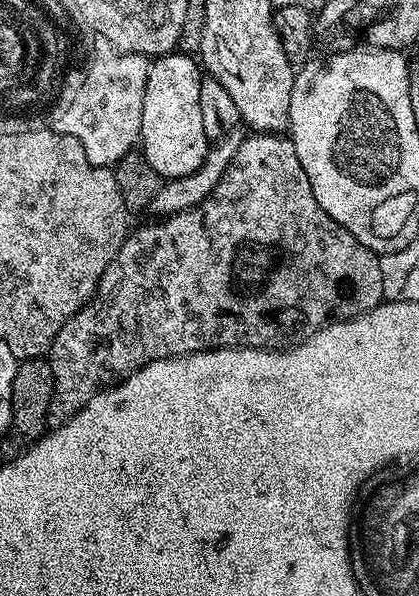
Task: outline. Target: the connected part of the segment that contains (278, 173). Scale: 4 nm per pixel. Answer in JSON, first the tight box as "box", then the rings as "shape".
{"box":[47,133,383,426],"shape":[[[255,133],[244,136],[241,147],[237,147],[237,155],[233,163],[221,175],[221,183],[213,187],[213,191],[197,207],[184,213],[175,213],[172,217],[159,219],[156,225],[143,225],[140,229],[132,228],[128,232],[125,243],[121,243],[121,251],[117,251],[109,267],[101,275],[99,286],[86,305],[82,305],[67,320],[65,327],[57,331],[49,350],[49,360],[53,371],[53,399],[49,399],[47,412],[48,426],[64,425],[77,411],[89,403],[105,389],[124,381],[150,361],[164,361],[167,357],[186,357],[188,353],[200,353],[206,349],[226,349],[228,347],[246,347],[249,349],[277,349],[290,347],[319,332],[332,321],[346,321],[348,317],[356,317],[367,313],[373,307],[383,304],[383,288],[381,287],[381,267],[379,257],[369,247],[365,247],[341,223],[337,223],[317,203],[313,191],[309,187],[309,175],[305,175],[305,167],[301,167],[301,159],[297,159],[297,147],[290,136],[279,133]]]}

